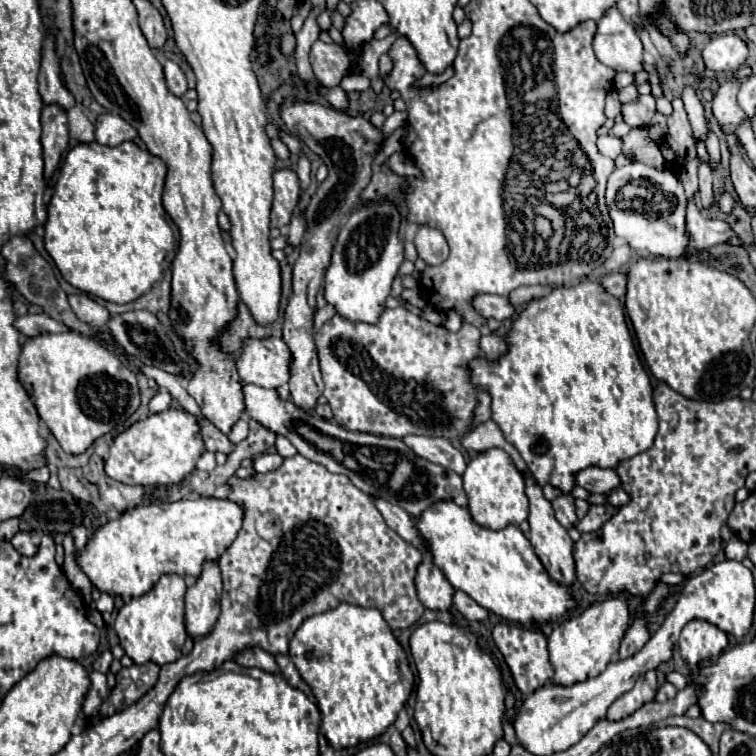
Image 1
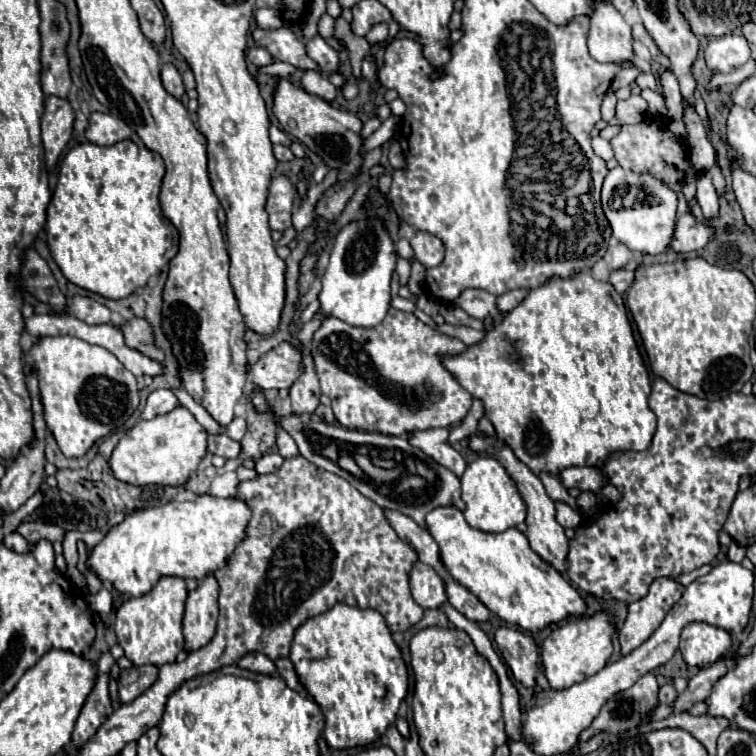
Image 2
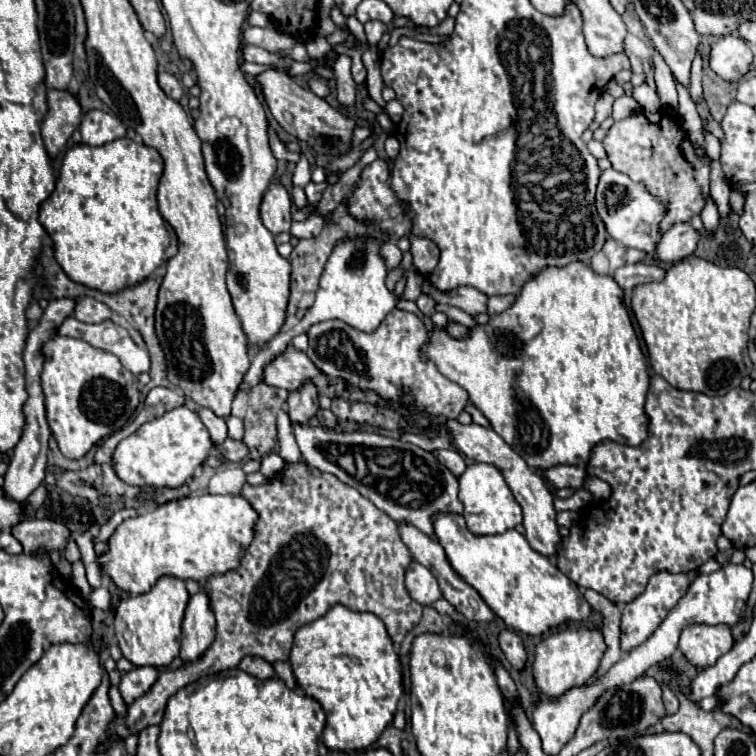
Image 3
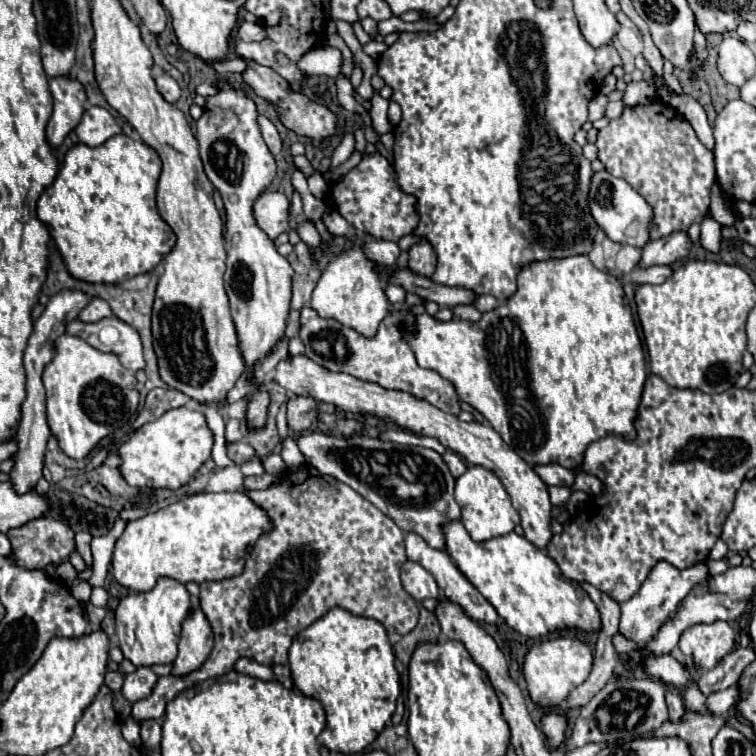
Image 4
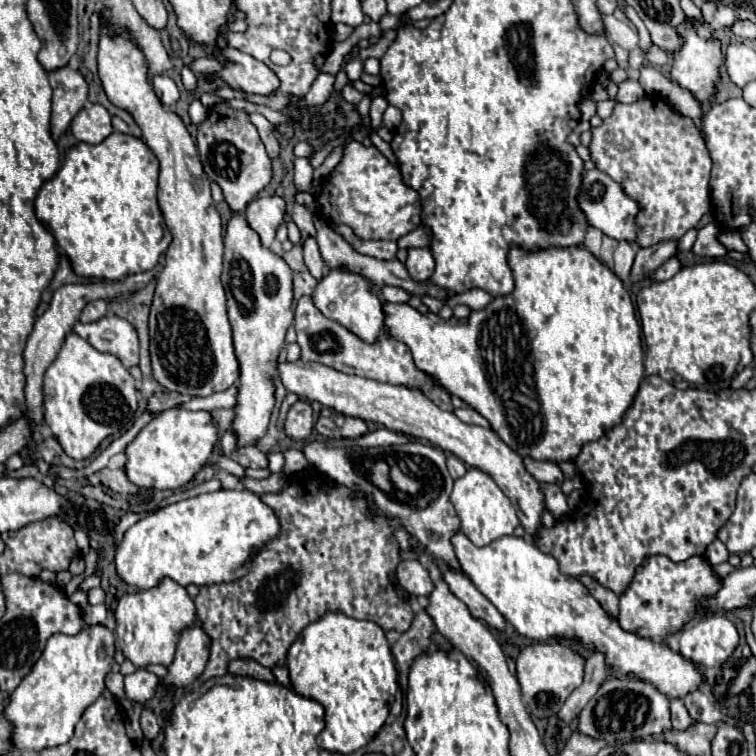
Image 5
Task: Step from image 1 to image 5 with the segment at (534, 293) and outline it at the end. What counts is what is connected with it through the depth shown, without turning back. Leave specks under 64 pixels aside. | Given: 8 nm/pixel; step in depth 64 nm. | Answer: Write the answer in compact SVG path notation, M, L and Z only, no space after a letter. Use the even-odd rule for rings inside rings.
M476 288L476 290L462 292L462 294L454 294L452 298L446 298L444 304L448 304L450 308L454 308L454 306L458 306L458 304L464 304L464 306L468 306L468 308L472 308L472 310L482 310L490 300L492 300L492 296L490 296L486 290Z

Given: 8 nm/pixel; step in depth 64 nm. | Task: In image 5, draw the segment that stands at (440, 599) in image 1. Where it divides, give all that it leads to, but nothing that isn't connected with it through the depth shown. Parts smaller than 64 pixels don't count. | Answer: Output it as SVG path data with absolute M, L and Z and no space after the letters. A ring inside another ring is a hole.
M402 560L396 568L396 580L410 596L428 596L434 588L428 572L418 560Z

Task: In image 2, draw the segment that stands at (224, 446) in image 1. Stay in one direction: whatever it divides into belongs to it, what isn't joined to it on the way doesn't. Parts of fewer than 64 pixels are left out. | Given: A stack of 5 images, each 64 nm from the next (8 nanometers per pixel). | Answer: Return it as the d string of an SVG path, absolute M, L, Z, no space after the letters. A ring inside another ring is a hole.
M226 434L208 436L208 452L212 452L212 454L218 454L218 456L230 460L230 458L238 458L240 450L242 450L240 442L228 438Z

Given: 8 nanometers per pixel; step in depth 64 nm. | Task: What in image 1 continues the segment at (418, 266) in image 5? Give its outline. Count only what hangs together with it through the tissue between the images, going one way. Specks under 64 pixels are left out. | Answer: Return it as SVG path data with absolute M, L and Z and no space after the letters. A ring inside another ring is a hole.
M420 226L414 238L414 246L418 250L418 256L430 266L438 266L448 258L448 244L440 230Z

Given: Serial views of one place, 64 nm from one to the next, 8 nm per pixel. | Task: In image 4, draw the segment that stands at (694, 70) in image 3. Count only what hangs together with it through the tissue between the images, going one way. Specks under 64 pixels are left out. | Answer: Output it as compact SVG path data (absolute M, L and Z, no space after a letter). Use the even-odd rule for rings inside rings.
M695 25L694 45L696 58L704 59L707 52L705 35L702 34L697 25Z

